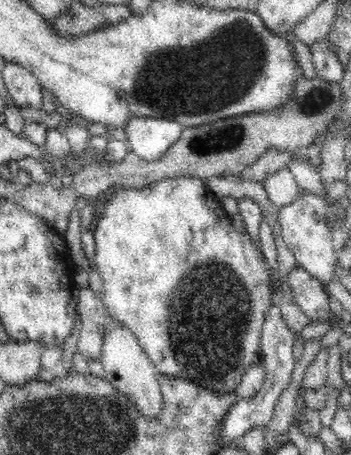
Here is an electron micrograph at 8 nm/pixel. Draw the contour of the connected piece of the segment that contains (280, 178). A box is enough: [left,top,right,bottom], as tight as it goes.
[262,167,298,209]

